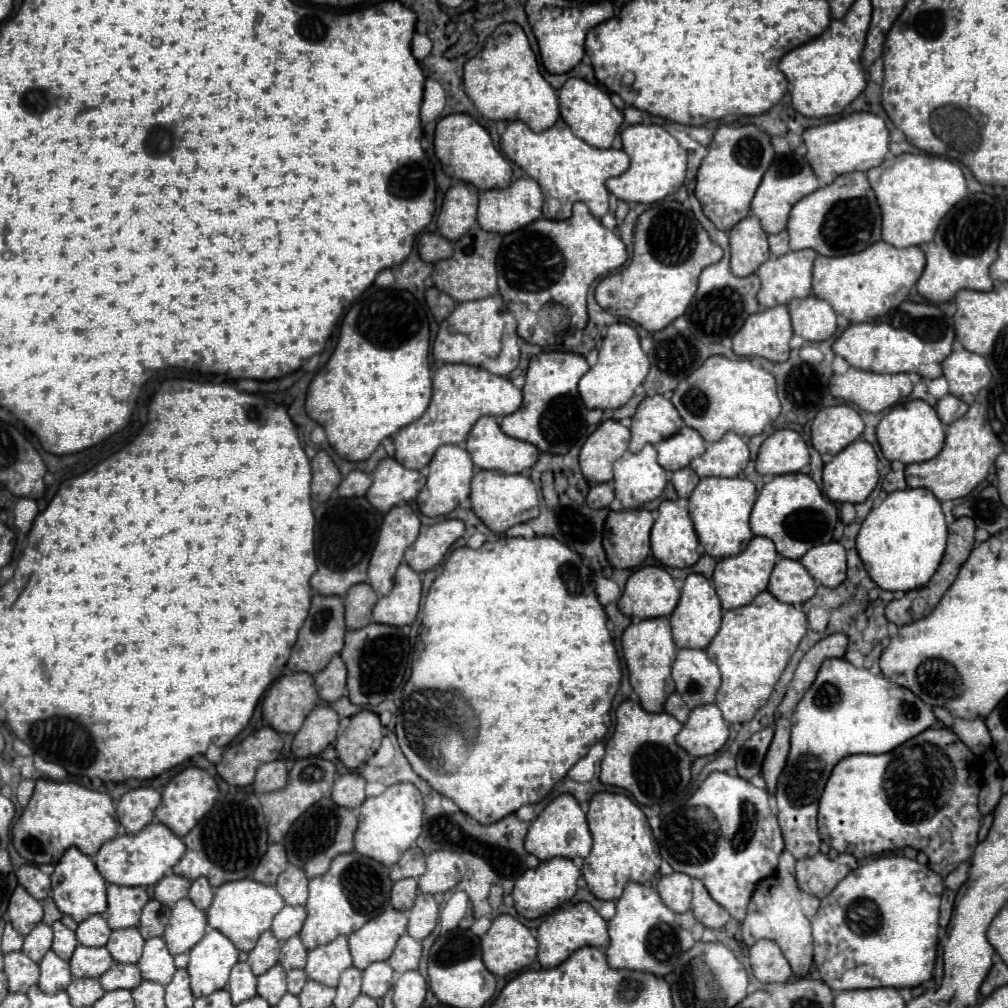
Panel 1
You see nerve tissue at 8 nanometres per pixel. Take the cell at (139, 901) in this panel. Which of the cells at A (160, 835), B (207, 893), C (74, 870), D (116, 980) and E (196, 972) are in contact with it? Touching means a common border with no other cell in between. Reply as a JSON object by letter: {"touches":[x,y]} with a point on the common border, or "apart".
{"A":{"touches":[128,885]},"B":"apart","C":{"touches":[106,899]},"D":"apart","E":"apart"}

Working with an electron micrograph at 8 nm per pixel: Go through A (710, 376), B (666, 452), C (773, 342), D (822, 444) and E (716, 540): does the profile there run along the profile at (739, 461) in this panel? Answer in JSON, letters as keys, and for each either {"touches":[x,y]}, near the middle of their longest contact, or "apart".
{"A":{"touches":[724,435]},"B":{"touches":[699,455]},"C":"apart","D":"apart","E":{"touches":[722,477]}}

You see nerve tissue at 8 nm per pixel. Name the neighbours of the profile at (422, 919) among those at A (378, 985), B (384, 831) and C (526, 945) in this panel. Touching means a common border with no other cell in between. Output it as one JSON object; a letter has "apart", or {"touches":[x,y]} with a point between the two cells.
{"A":"apart","B":"apart","C":"apart"}

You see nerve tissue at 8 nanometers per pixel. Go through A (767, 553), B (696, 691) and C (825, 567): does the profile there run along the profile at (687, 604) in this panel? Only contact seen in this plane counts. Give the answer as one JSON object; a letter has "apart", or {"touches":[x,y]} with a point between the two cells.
{"A":{"touches":[717,594]},"B":{"touches":[690,648]},"C":"apart"}

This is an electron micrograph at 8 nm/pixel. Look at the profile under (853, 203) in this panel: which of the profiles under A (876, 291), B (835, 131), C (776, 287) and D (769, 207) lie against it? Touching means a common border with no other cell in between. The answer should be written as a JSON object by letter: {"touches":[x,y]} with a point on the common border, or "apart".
{"A":{"touches":[850,253]},"B":{"touches":[844,173]},"C":{"touches":[806,248]},"D":{"touches":[798,201]}}

